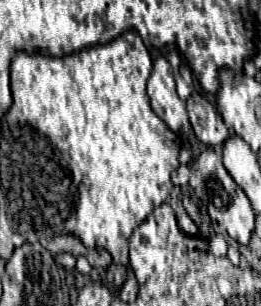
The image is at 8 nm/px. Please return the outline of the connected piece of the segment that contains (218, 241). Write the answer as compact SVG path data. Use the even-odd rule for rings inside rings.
M215 233L209 237L209 249L213 251L213 255L219 255L219 257L223 257L227 253L227 243L221 233Z

